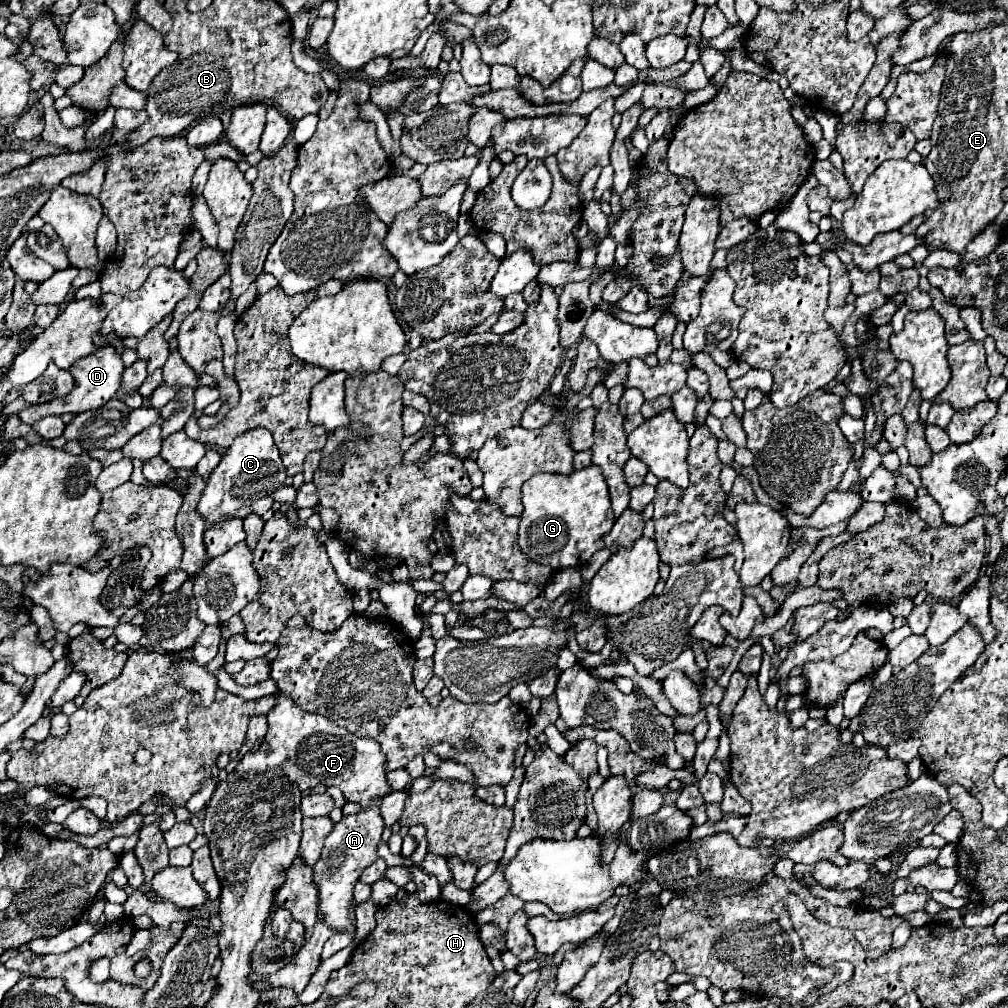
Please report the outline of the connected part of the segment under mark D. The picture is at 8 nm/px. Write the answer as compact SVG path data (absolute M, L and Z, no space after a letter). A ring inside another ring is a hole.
M101 347L97 349L95 353L79 359L77 363L73 363L73 367L69 369L69 373L73 375L75 379L75 389L63 397L63 399L53 399L51 403L43 403L43 405L27 405L25 409L21 409L17 413L17 417L27 423L27 425L33 425L37 419L41 417L47 417L47 415L61 415L61 413L83 413L83 411L95 411L99 409L101 405L105 405L119 389L119 381L121 381L121 375L123 375L123 361L121 361L121 355L117 353L115 347Z

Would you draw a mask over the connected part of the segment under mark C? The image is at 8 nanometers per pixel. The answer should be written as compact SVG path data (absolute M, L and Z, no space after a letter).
M267 429L247 431L233 441L221 463L207 477L205 491L201 493L201 499L197 503L197 515L201 515L209 525L229 521L241 507L249 507L253 501L273 495L279 487L285 485L285 479L287 469L279 457L279 449L271 433Z

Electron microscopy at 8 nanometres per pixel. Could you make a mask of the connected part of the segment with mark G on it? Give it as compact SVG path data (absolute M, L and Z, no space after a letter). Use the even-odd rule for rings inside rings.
M595 465L569 475L531 475L521 487L521 503L519 547L531 561L549 565L551 569L585 565L595 551L603 549L603 535L609 533L615 523L605 477Z

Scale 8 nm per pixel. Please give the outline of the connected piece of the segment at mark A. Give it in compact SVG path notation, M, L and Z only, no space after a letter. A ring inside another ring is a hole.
M377 797L369 807L361 809L359 813L343 817L325 839L321 859L313 867L313 877L319 887L319 913L325 915L325 923L333 929L345 929L353 925L353 921L347 917L347 907L353 899L353 887L359 875L367 865L371 865L377 859L377 845L385 827L383 817L379 813L381 801L383 799Z

